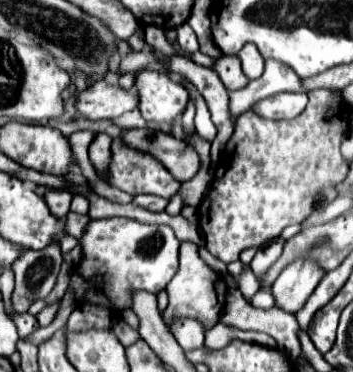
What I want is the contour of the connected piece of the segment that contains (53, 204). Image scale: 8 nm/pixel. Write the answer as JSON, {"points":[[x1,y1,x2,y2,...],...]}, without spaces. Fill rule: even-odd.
{"points":[[49,190,45,192,45,202,47,206,51,208,51,212,57,216,57,218,65,218,67,212,69,212,69,204,71,204,71,192,67,190]]}

